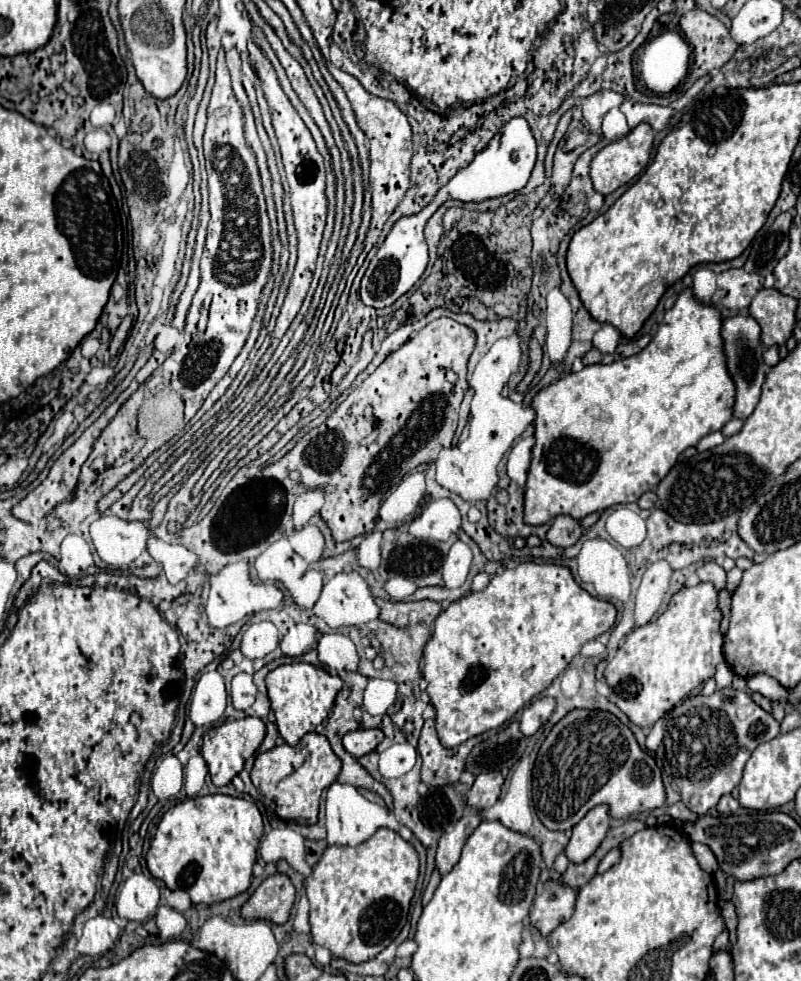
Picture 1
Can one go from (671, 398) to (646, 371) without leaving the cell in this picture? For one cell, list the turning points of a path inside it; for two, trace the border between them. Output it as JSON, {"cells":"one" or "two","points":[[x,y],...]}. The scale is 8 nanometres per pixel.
{"cells":"one","points":[[661,385]]}

